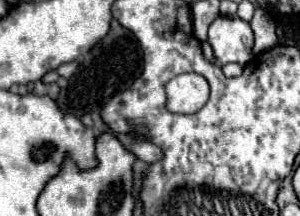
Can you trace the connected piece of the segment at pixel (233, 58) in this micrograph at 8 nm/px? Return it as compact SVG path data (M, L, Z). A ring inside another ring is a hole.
M217 16L209 26L209 44L217 56L217 66L227 62L245 66L251 60L253 30L237 16Z

